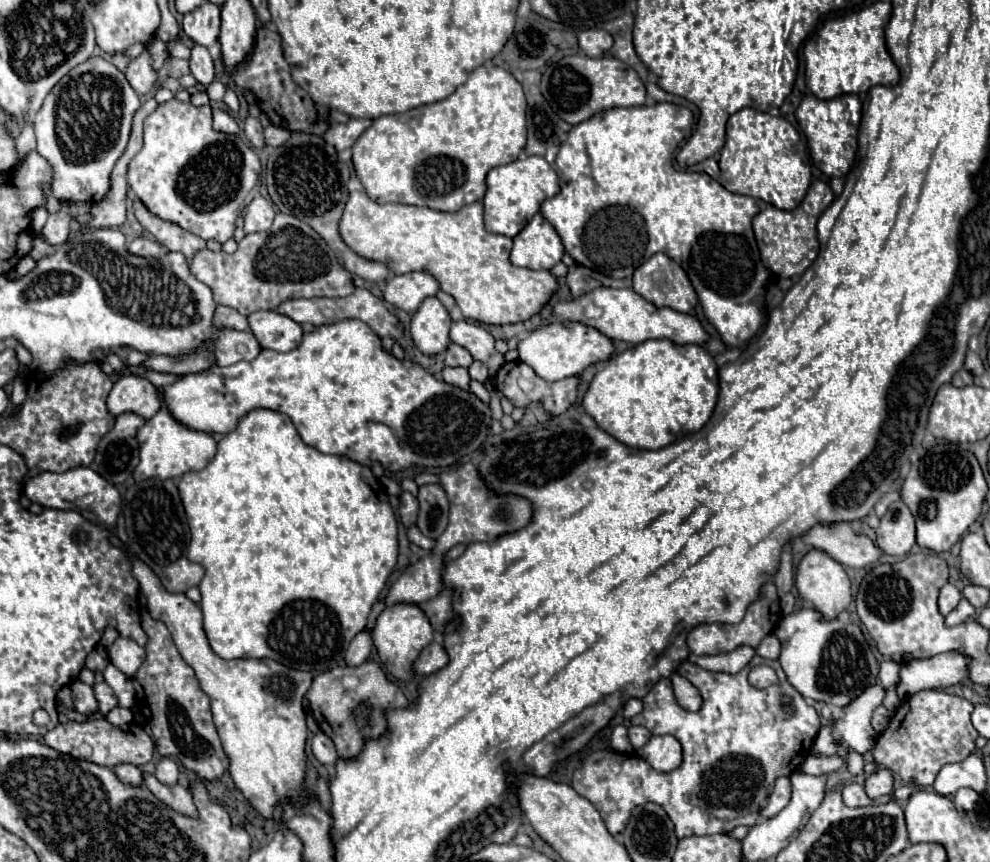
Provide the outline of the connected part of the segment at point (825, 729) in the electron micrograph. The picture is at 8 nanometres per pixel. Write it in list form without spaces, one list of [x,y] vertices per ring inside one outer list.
[[[874,683],[872,687],[868,687],[862,695],[858,695],[854,701],[850,701],[844,709],[842,709],[842,717],[836,717],[834,721],[826,723],[820,727],[818,731],[818,737],[814,741],[814,747],[812,747],[812,753],[814,755],[820,755],[820,757],[832,757],[838,753],[838,747],[840,745],[846,745],[858,753],[866,753],[872,749],[874,745],[874,739],[876,739],[876,731],[872,729],[872,713],[876,707],[882,705],[884,701],[884,695],[886,695],[886,689],[880,685],[880,683]]]

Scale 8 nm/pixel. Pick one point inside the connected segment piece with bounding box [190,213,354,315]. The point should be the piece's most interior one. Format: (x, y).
(291, 260)

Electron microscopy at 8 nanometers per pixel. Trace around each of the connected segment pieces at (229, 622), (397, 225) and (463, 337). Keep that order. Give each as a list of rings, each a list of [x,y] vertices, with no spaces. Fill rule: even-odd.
[[[254,409],[238,423],[238,427],[232,433],[228,433],[218,443],[216,457],[204,469],[188,471],[178,479],[178,489],[192,533],[188,559],[206,569],[206,575],[198,587],[202,593],[200,609],[204,615],[204,631],[208,635],[210,647],[222,659],[270,657],[282,665],[302,671],[312,671],[312,673],[322,673],[340,665],[348,643],[354,639],[356,633],[364,631],[368,613],[372,605],[378,601],[382,589],[386,587],[386,581],[394,571],[398,557],[398,521],[386,497],[384,485],[372,475],[370,467],[364,467],[346,457],[320,453],[316,447],[310,447],[302,441],[288,415],[272,409]]]
[[[354,191],[350,193],[350,199],[340,221],[340,235],[346,241],[346,245],[352,247],[358,255],[384,263],[396,275],[410,271],[430,273],[440,283],[440,289],[456,299],[456,305],[460,307],[462,315],[466,319],[474,319],[480,323],[508,325],[526,321],[532,315],[540,313],[542,307],[550,301],[550,297],[558,291],[558,279],[550,271],[532,271],[514,267],[510,263],[512,239],[488,233],[484,229],[482,203],[466,205],[456,213],[442,213],[428,207],[412,207],[400,203],[380,205],[372,201],[366,193]]]
[[[454,321],[450,327],[450,339],[464,349],[470,351],[470,355],[490,367],[490,375],[494,377],[498,367],[504,363],[504,357],[494,349],[494,337],[480,325],[470,321]]]

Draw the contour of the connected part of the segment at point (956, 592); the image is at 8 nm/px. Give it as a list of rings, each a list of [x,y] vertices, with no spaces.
[[[946,583],[946,585],[942,587],[942,591],[940,591],[940,597],[938,597],[940,613],[942,613],[942,615],[948,615],[948,613],[958,605],[960,599],[962,599],[960,589],[958,589],[956,585],[952,585],[952,583]]]

